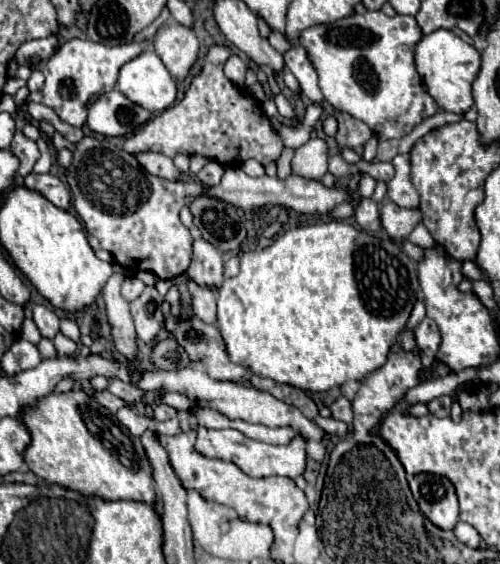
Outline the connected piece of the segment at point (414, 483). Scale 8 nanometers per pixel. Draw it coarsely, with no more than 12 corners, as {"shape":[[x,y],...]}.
{"shape":[[435,474],[411,482],[421,512],[453,530],[459,506],[453,484]]}

